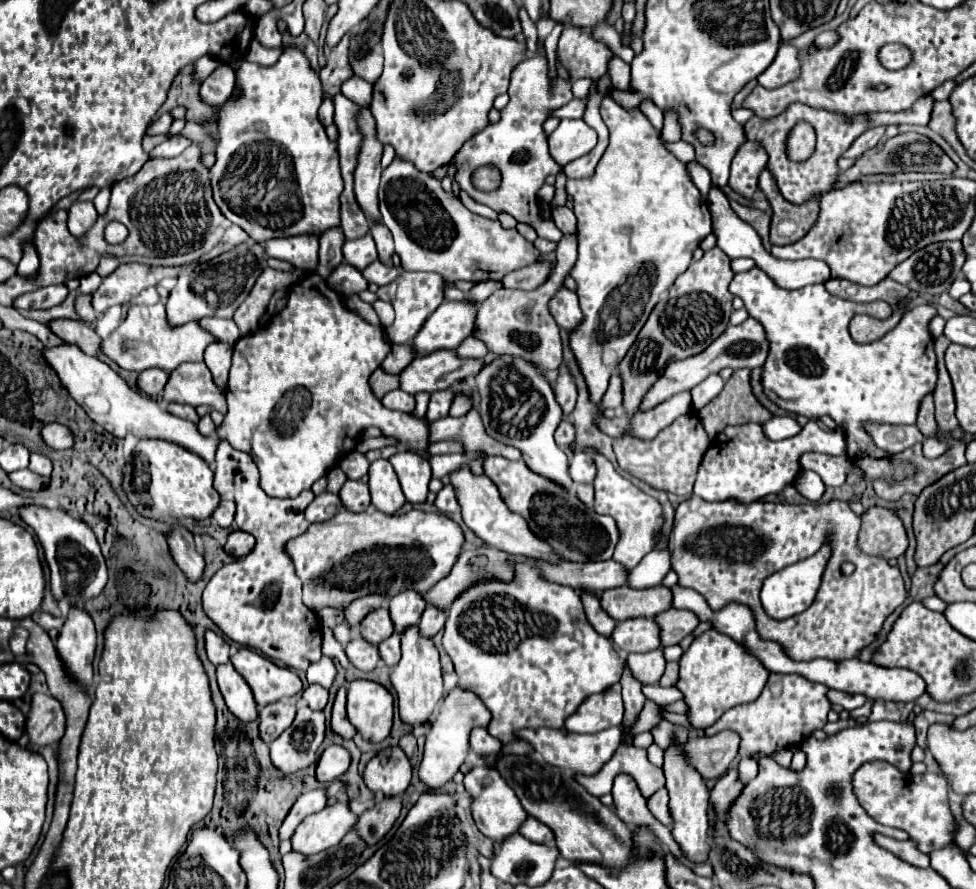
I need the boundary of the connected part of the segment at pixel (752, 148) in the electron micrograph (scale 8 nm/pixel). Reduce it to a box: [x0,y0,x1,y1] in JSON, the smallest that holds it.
[729,142,767,198]

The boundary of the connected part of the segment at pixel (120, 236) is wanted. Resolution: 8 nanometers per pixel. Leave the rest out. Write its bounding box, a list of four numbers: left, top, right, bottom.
[105,221,126,243]

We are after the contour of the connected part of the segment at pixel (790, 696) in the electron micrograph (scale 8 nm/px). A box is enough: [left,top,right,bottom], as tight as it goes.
[705,674,831,756]

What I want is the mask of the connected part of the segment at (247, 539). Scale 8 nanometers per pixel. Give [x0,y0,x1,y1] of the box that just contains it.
[225,530,255,558]

